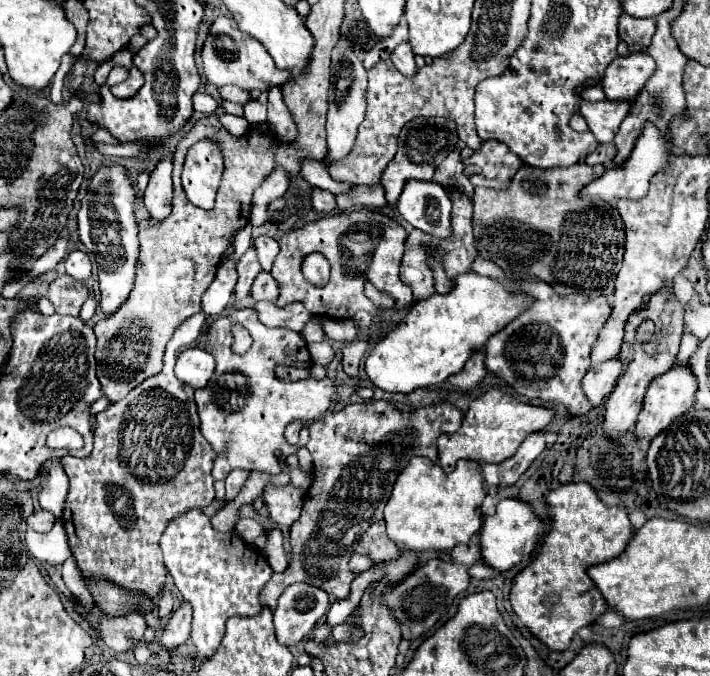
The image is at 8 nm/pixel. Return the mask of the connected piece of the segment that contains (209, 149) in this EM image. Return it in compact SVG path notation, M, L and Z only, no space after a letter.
M201 140L187 152L181 178L187 198L203 208L211 210L215 194L223 174L223 158L215 142Z

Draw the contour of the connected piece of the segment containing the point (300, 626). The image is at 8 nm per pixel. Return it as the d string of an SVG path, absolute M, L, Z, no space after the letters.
M293 584L281 596L275 610L277 640L285 646L299 644L329 610L327 592L311 584Z

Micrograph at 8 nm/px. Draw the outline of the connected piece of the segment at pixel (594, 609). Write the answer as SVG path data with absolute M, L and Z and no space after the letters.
M587 482L565 484L545 496L551 510L551 528L535 560L523 568L511 586L511 606L527 630L553 650L567 650L573 634L595 622L607 610L601 592L587 576L587 566L619 556L633 528L625 508L605 506Z

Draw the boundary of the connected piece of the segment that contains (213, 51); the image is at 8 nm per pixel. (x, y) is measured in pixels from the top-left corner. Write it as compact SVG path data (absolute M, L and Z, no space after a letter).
M221 16L213 22L211 32L203 44L201 50L201 58L203 58L203 70L209 82L217 84L217 86L225 86L225 84L235 84L243 90L269 90L273 86L283 86L285 82L291 80L291 72L289 70L279 70L275 66L275 62L271 60L271 56L265 52L263 44L259 44L259 40L255 40L253 36L241 32L235 24L235 20Z

